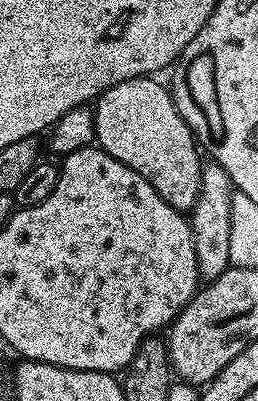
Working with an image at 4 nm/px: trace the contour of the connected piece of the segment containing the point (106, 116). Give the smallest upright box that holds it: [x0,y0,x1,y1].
[92,77,203,213]

